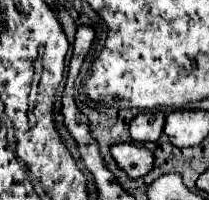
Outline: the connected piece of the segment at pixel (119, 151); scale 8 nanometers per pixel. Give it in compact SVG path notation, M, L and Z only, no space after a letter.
M115 144L109 148L113 160L129 178L145 176L153 166L153 154L147 148L139 148L135 144Z

